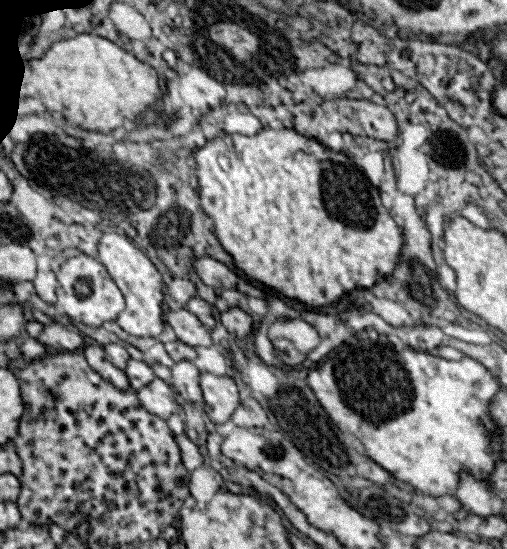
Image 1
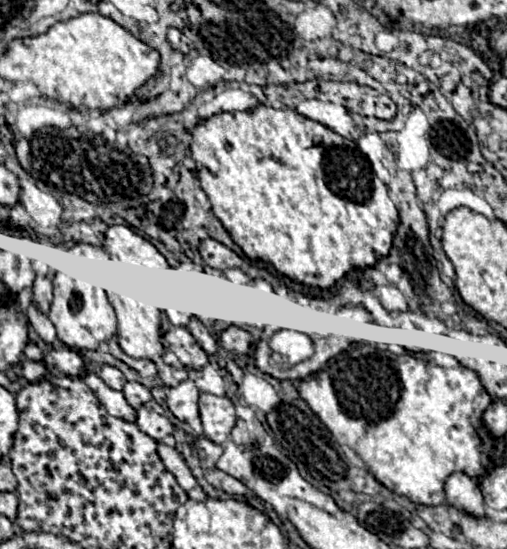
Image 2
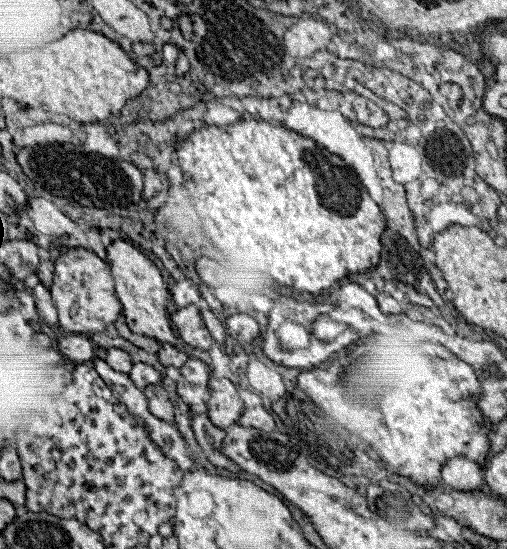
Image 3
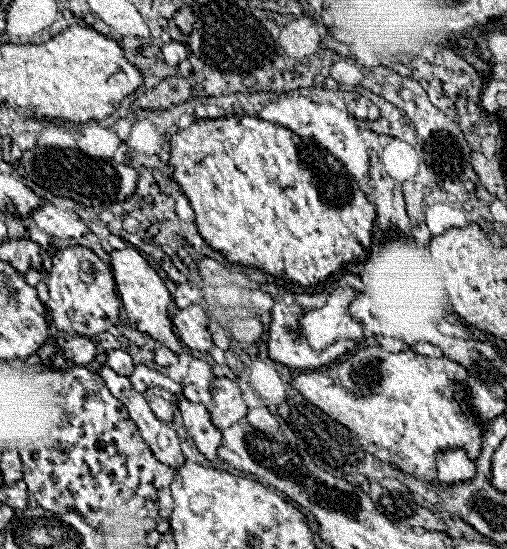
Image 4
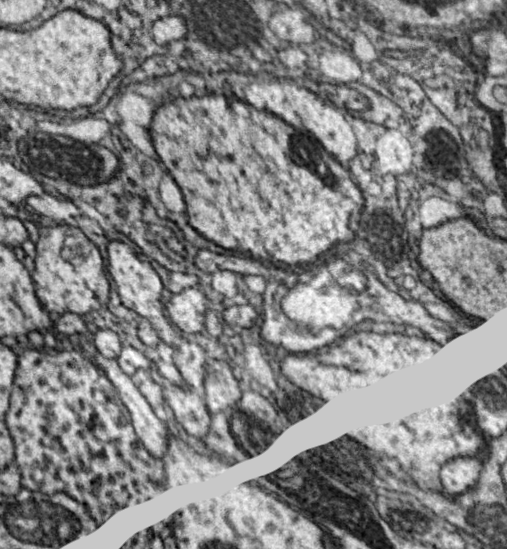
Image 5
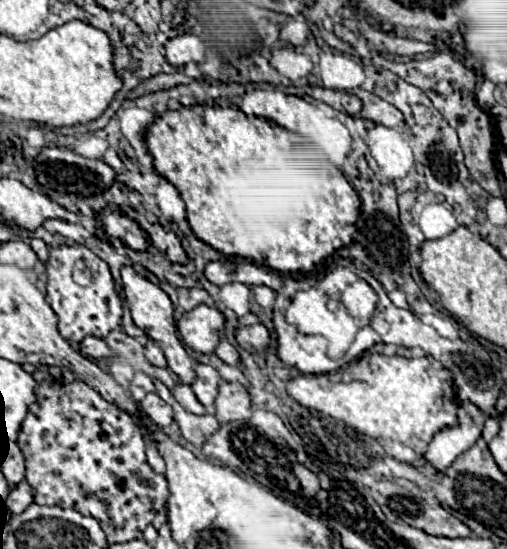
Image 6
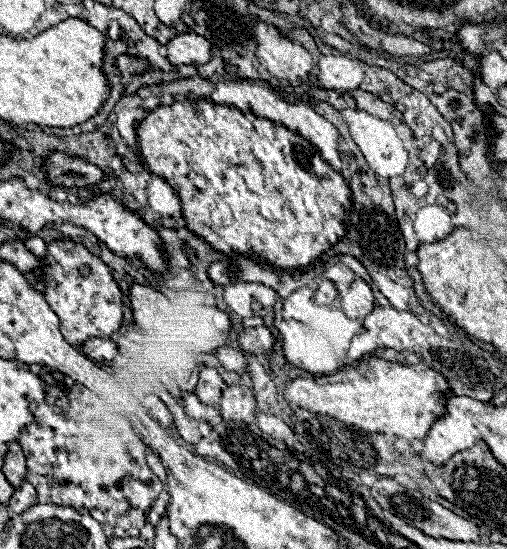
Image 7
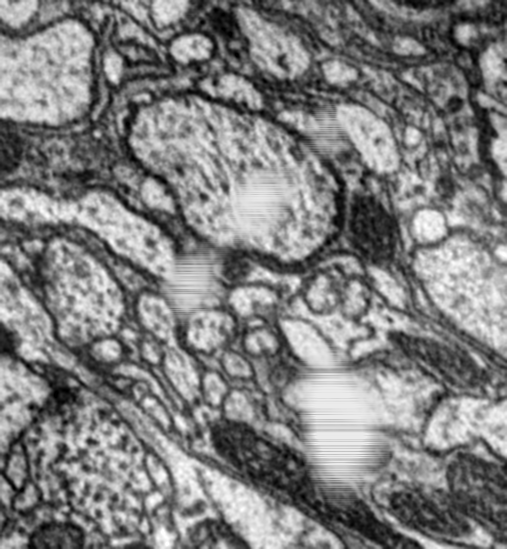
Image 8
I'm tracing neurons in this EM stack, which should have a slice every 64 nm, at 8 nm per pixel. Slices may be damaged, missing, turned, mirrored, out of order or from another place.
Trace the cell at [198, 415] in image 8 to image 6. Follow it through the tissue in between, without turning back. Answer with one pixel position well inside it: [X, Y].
[185, 396]

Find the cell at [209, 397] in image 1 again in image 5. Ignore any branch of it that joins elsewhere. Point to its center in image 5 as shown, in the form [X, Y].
[223, 390]

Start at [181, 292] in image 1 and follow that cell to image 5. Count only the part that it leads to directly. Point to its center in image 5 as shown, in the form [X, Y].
[180, 280]

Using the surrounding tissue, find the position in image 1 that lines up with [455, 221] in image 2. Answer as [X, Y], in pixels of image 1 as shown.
[451, 235]

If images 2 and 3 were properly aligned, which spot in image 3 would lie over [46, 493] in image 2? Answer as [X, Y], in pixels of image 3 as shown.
[50, 477]

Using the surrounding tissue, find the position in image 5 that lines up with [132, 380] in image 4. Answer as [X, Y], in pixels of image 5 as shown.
[120, 358]

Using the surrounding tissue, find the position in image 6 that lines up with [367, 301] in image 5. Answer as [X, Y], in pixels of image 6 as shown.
[376, 318]

